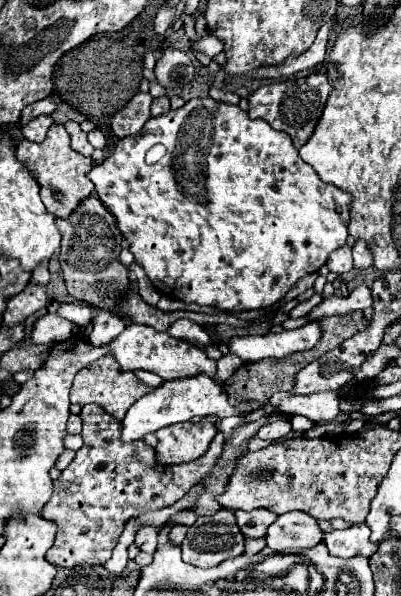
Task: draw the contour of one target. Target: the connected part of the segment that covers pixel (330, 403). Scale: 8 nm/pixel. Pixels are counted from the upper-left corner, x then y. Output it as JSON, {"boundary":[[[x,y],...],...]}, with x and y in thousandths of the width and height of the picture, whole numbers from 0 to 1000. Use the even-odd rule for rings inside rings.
{"boundary":[[[691,658],[671,671],[671,681],[706,685],[716,695],[751,695],[781,708],[820,708],[845,698],[845,664],[840,658],[786,658],[771,664],[716,664],[716,658]]]}

